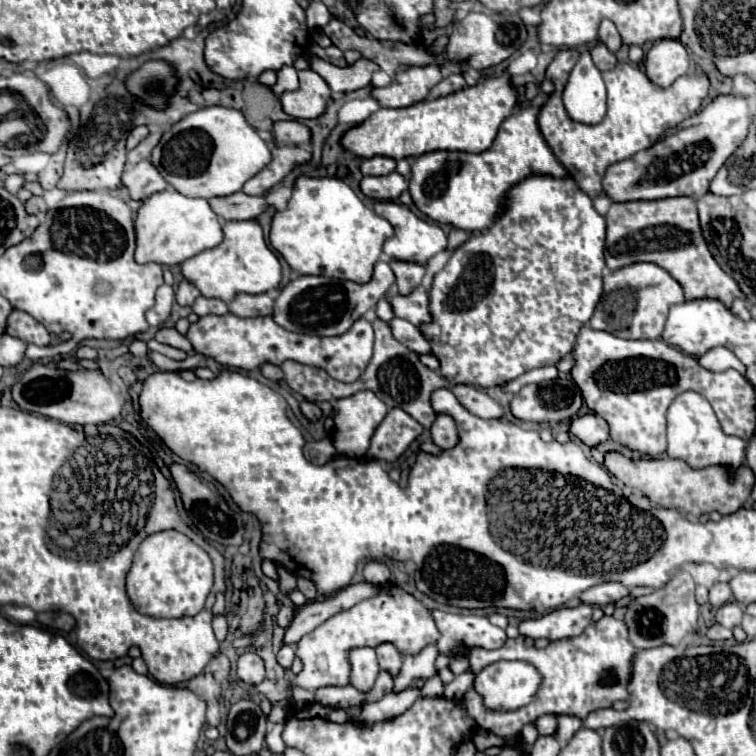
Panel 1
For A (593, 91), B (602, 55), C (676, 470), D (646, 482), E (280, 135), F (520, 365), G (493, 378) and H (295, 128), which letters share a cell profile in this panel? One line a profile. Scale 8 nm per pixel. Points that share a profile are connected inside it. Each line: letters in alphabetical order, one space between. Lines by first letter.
A
B
C D
E H
F G

